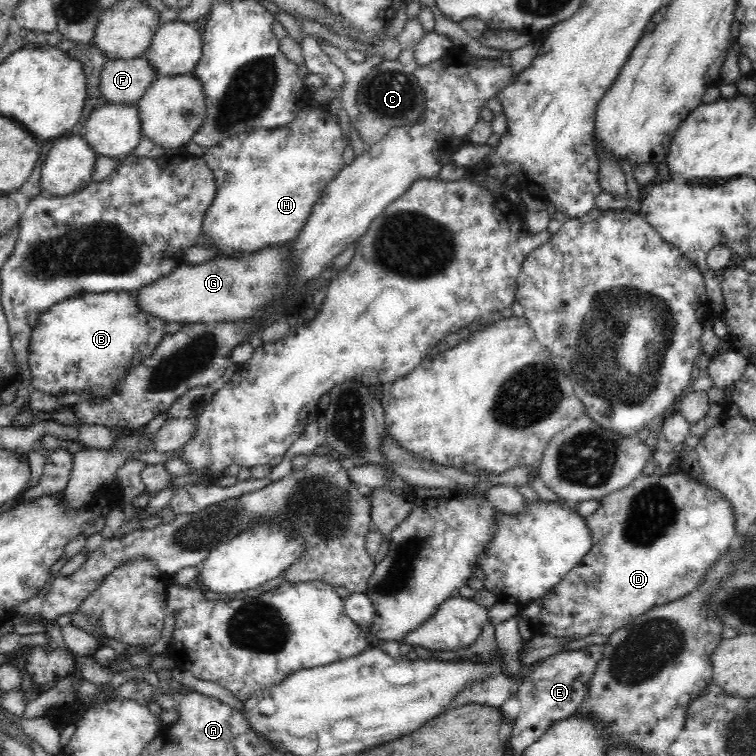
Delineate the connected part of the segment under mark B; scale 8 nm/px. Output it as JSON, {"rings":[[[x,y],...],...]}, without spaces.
{"rings":[[[132,290],[83,294],[81,297],[56,303],[42,314],[37,325],[31,330],[27,352],[33,388],[48,392],[52,396],[84,391],[86,396],[94,399],[110,397],[120,378],[146,357],[151,357],[158,344],[169,335],[165,330],[168,322],[143,312],[134,298],[137,298],[137,291]]]}

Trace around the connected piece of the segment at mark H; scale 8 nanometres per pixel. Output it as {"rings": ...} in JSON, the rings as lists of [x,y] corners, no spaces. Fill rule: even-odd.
{"rings":[[[311,103],[306,108],[300,108],[297,114],[294,116],[292,122],[288,122],[284,126],[278,126],[277,128],[270,129],[254,129],[250,132],[239,133],[235,136],[225,138],[220,141],[216,146],[207,148],[204,150],[202,157],[206,164],[212,169],[215,176],[215,183],[217,186],[217,193],[215,194],[214,202],[212,206],[208,208],[206,216],[204,216],[204,224],[202,224],[202,244],[210,244],[212,242],[216,244],[216,248],[220,252],[226,252],[226,250],[236,250],[236,252],[256,252],[260,250],[268,249],[269,247],[276,247],[294,240],[300,230],[303,230],[303,226],[308,222],[312,210],[314,210],[314,204],[318,202],[318,199],[322,196],[323,190],[326,190],[326,185],[330,184],[338,173],[344,168],[345,164],[342,162],[342,153],[345,148],[345,140],[341,135],[341,128],[339,126],[339,117],[337,114],[331,114],[328,111],[327,104]]]}

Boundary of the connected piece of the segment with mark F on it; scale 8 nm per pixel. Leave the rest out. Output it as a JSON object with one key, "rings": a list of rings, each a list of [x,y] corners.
{"rings":[[[145,56],[108,60],[101,72],[99,90],[107,102],[137,102],[156,78]]]}

